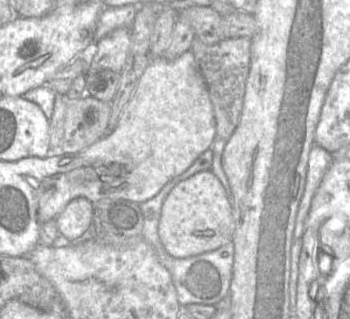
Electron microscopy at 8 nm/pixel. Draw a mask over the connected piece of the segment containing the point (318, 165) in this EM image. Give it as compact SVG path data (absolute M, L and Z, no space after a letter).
M314 144L309 153L305 190L297 212L294 239L302 239L312 199L319 188L321 181L334 160L334 155Z

